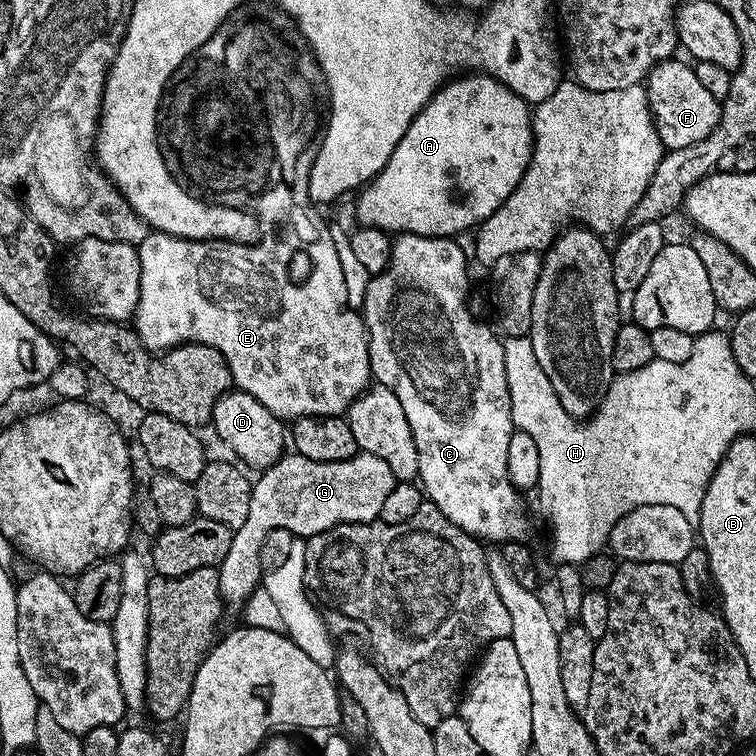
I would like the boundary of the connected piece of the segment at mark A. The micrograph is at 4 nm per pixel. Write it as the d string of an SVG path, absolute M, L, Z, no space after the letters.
M464 74L459 78L449 79L440 91L434 93L428 105L414 118L414 122L410 122L406 134L402 134L402 142L398 142L398 146L394 146L394 154L390 154L384 169L355 197L355 199L357 198L356 216L360 219L361 225L369 228L380 228L389 234L456 238L467 233L464 232L467 228L469 230L475 229L483 220L490 218L490 214L494 214L494 210L498 210L498 206L502 206L502 202L506 202L506 198L510 198L510 194L518 186L518 182L531 160L532 112L527 102L518 94L514 94L514 90L510 90L502 82L495 80L493 76Z

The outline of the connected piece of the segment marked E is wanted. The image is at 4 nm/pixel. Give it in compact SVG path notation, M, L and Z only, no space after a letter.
M332 228L325 231L325 237L312 244L312 256L316 256L316 272L308 276L308 284L292 284L292 276L288 276L288 256L292 256L292 248L284 248L284 244L276 244L276 248L251 248L249 244L239 244L233 240L183 240L165 232L149 231L148 237L136 249L140 259L140 293L134 317L134 331L145 348L159 354L178 344L205 344L214 346L226 358L228 369L232 375L233 385L246 394L254 394L266 410L279 416L285 422L300 420L303 416L323 418L326 416L344 416L353 402L368 391L373 379L370 350L368 349L368 328L364 324L363 315L352 309L348 301L348 280L344 277L344 264L340 261L341 249L334 246Z

